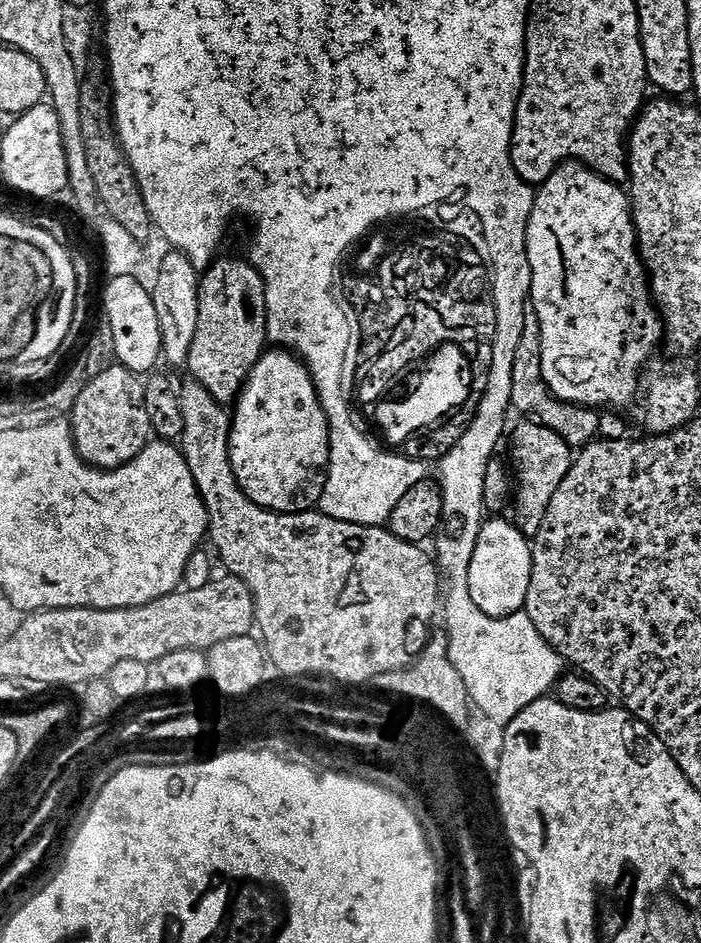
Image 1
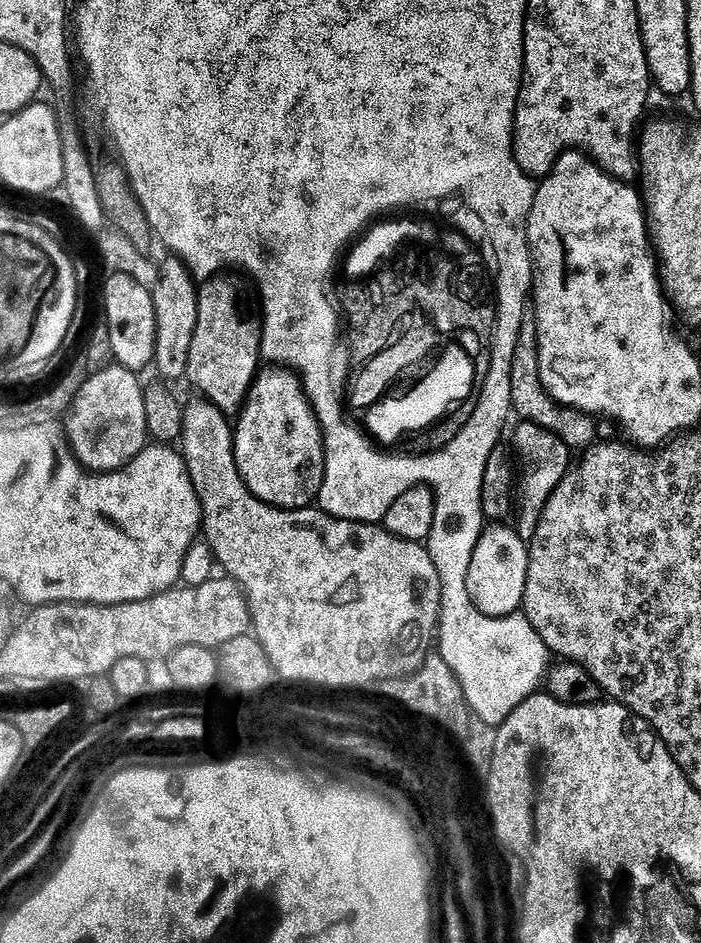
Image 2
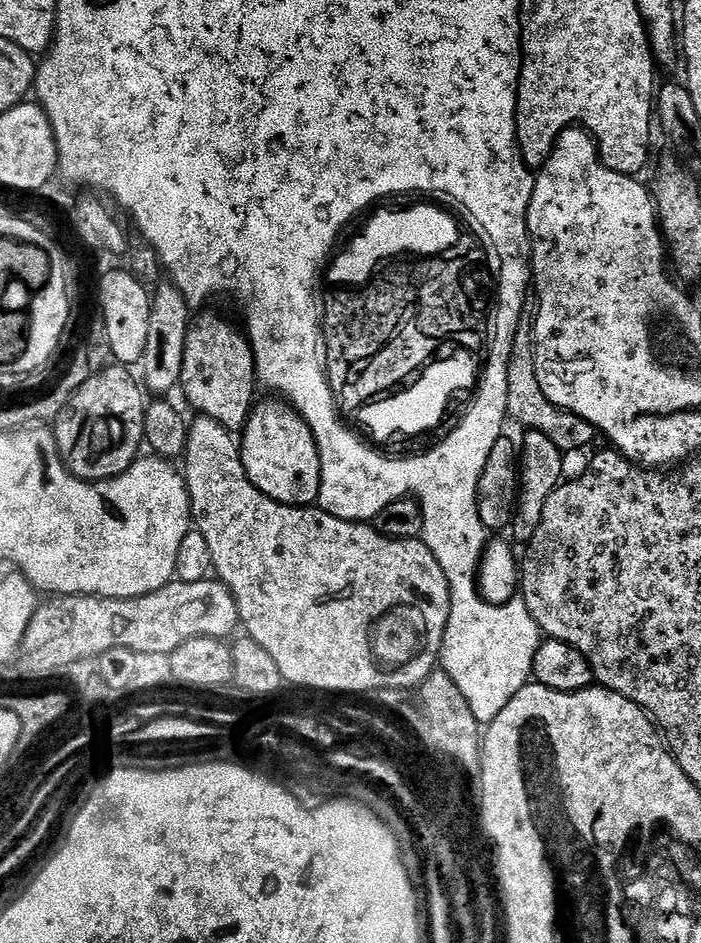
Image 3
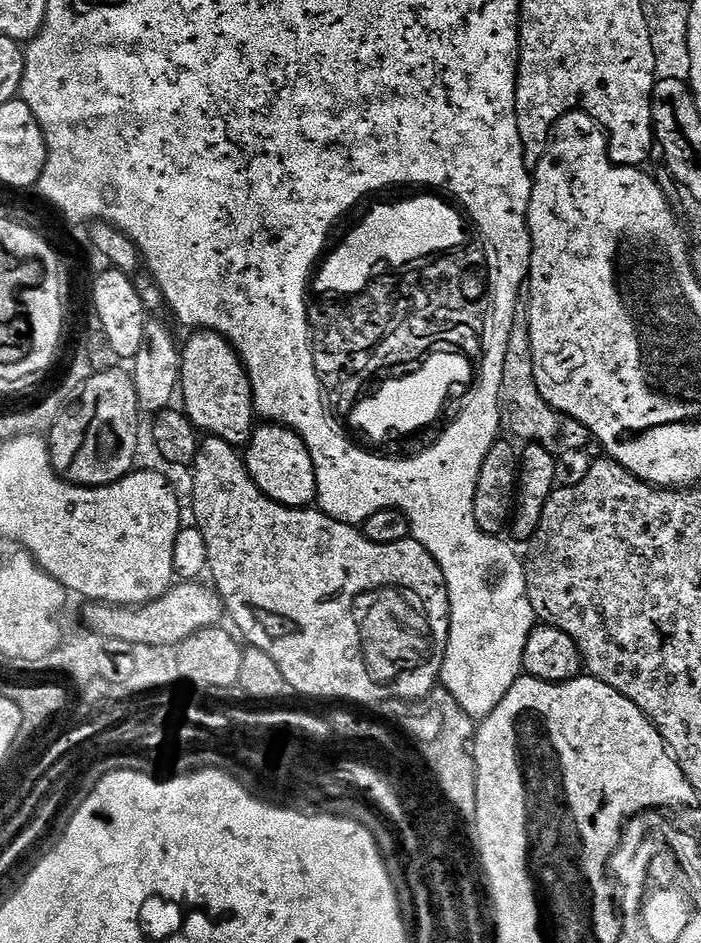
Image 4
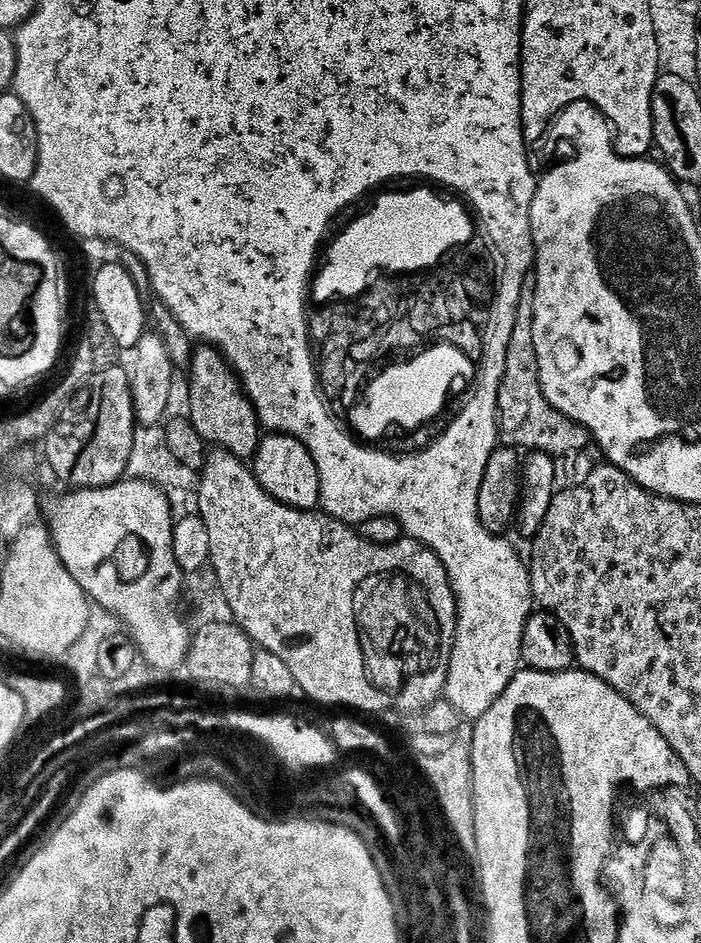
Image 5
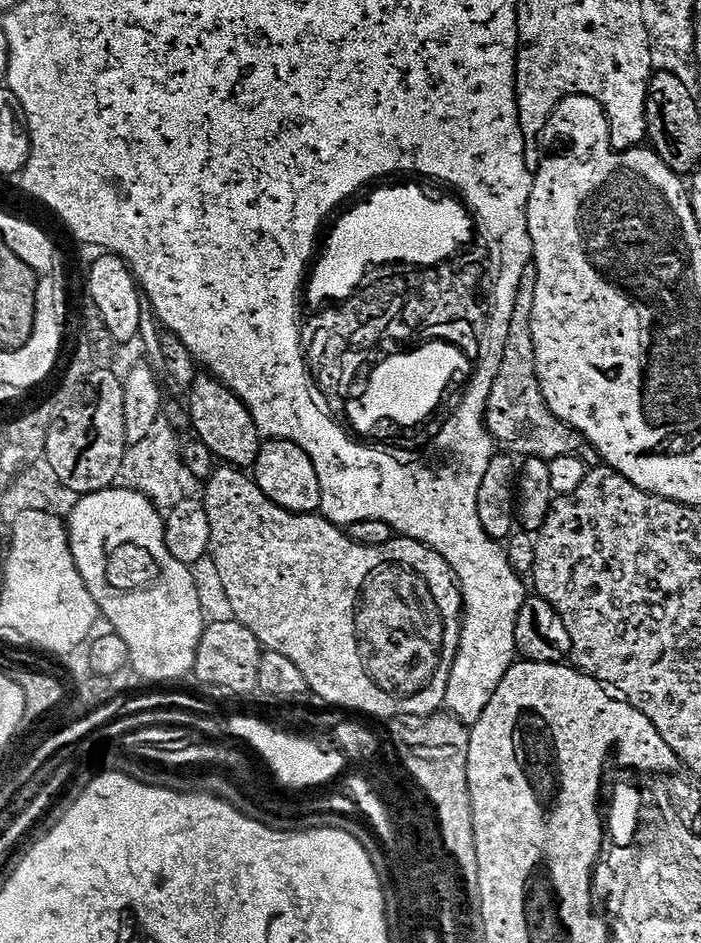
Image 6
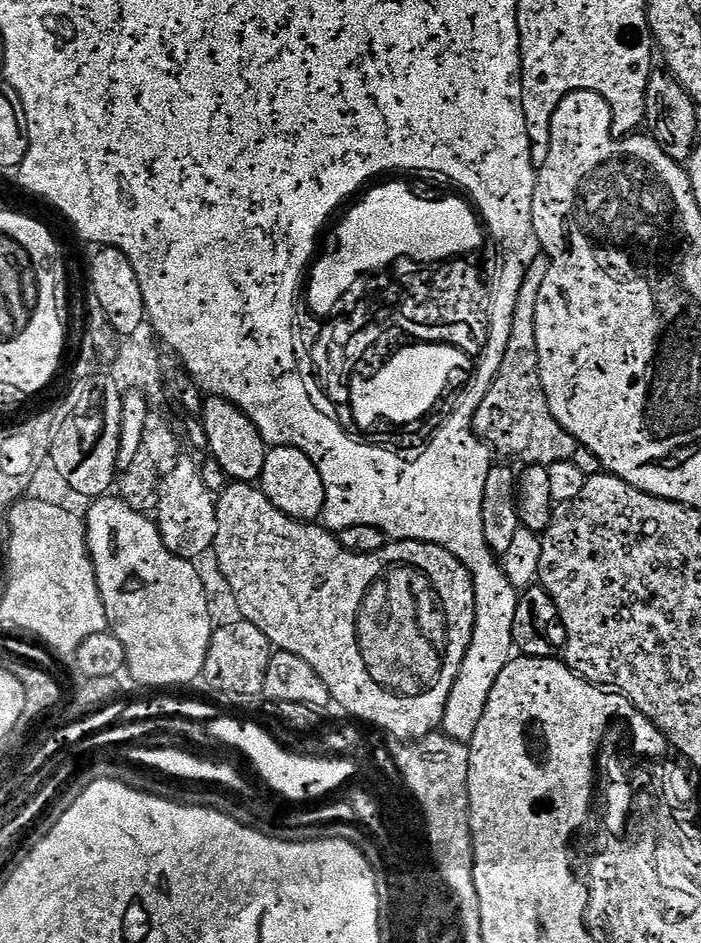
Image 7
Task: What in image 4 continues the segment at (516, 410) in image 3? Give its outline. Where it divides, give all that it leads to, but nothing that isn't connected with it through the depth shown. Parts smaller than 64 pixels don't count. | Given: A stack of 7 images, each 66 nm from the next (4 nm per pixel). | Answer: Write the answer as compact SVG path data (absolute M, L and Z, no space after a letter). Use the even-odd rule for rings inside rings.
M527 290L518 294L518 310L514 310L514 324L516 326L512 335L512 345L508 352L508 363L502 373L502 394L500 395L500 426L501 429L509 437L522 440L529 444L537 444L552 452L557 457L568 453L569 450L584 450L587 443L593 438L592 431L586 426L582 426L582 422L578 422L574 418L570 418L566 414L562 414L554 406L550 406L550 402L546 402L546 398L542 398L542 394L538 390L538 382L534 378L534 354L530 346L530 294Z

